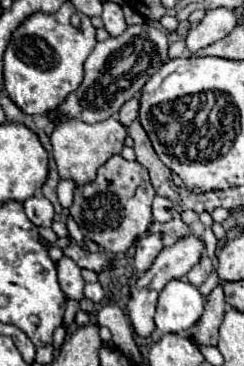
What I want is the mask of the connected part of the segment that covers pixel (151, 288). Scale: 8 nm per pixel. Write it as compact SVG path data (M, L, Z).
M188 235L188 237L182 237L180 241L176 241L172 247L164 247L160 251L160 255L156 257L156 261L152 263L152 267L148 271L144 271L134 289L132 289L132 295L130 295L130 301L128 301L128 319L132 323L132 329L138 337L150 337L152 331L156 329L154 325L154 311L156 311L156 301L158 301L158 295L160 291L164 289L164 285L172 279L180 279L184 277L200 259L204 251L204 241L196 235Z

